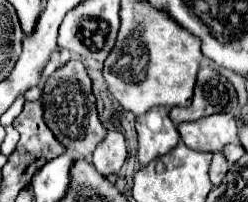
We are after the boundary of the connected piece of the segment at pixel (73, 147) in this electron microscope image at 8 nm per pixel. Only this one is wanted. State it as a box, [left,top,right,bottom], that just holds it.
[41,57,107,159]

